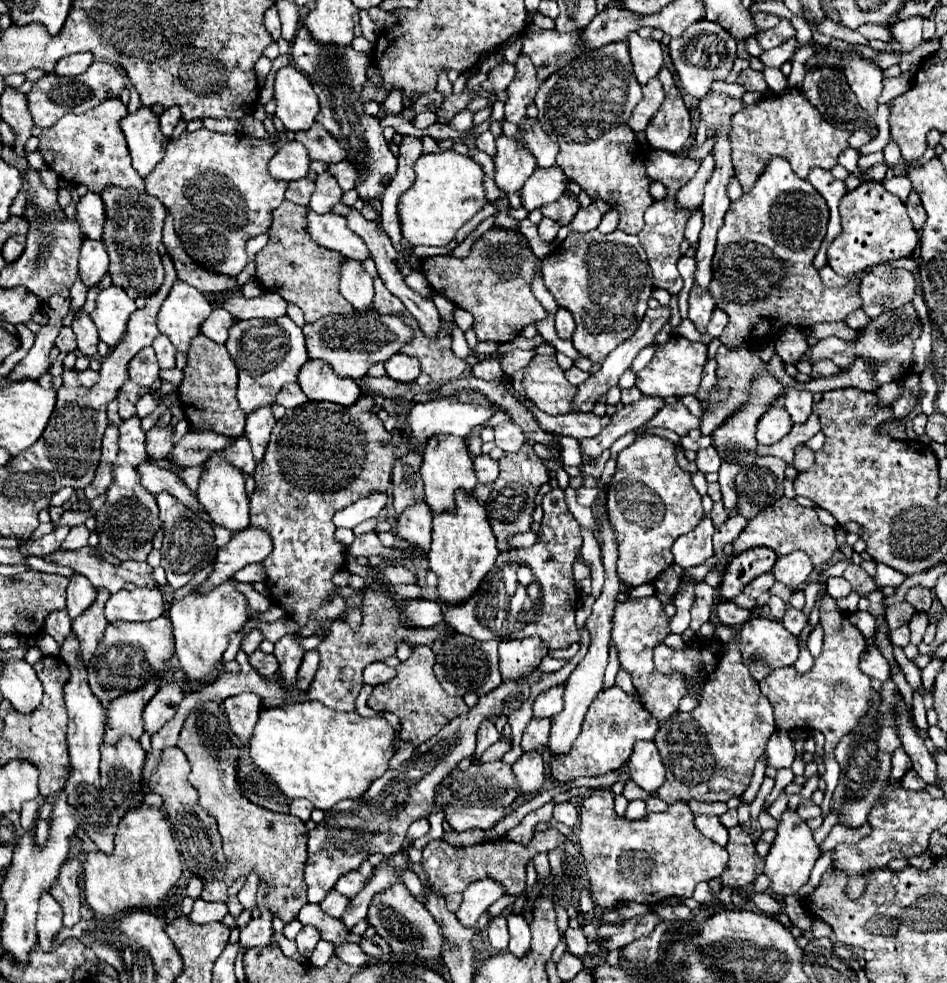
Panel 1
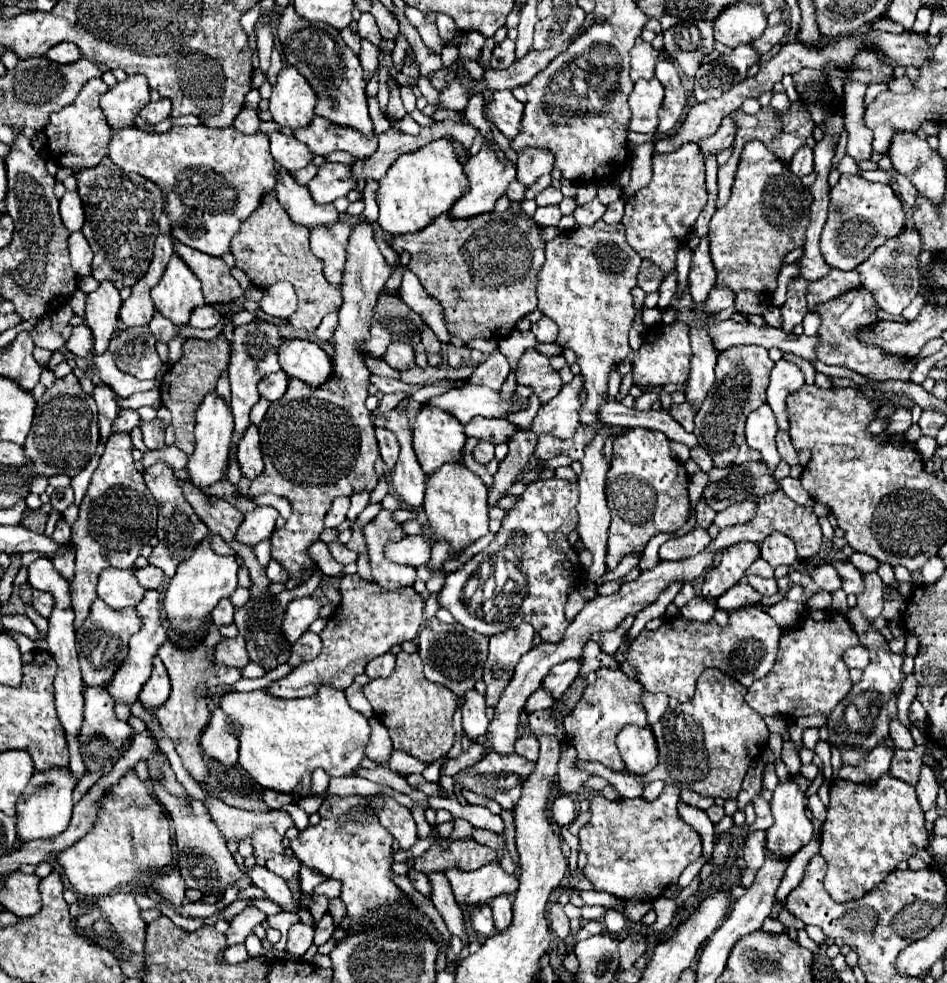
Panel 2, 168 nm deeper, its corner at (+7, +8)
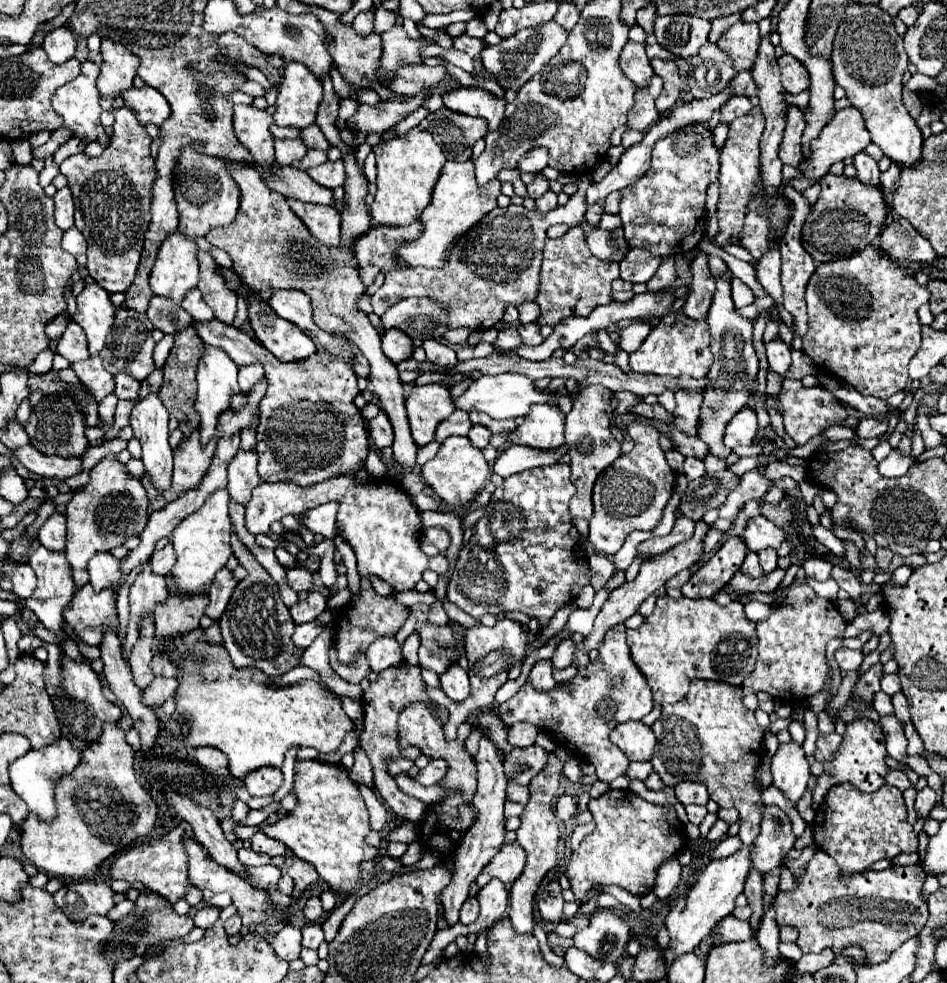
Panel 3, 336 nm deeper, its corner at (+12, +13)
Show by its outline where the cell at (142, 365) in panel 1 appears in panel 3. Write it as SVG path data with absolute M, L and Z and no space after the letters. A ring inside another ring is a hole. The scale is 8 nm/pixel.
M118 309L114 315L114 325L108 333L104 351L100 351L100 359L104 363L104 369L112 375L118 373L126 373L138 381L144 381L144 377L156 367L154 359L152 359L152 351L156 341L152 339L152 323L148 321L146 313L138 313L132 309Z

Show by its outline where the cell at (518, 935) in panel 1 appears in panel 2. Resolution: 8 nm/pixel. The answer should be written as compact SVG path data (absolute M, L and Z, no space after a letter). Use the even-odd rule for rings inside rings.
M497 896L491 902L493 908L493 920L495 920L495 928L499 932L503 932L505 928L509 928L511 920L513 920L513 910L511 910L511 902L507 896Z

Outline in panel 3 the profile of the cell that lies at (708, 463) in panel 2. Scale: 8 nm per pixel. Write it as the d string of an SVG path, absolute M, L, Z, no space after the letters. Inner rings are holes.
M686 457L686 461L684 461L684 475L688 479L700 479L704 473L706 471L704 471L704 463L702 461L698 461L694 457Z

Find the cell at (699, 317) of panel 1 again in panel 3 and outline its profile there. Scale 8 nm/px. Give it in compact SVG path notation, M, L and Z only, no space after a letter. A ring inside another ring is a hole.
M676 391L676 409L674 409L672 425L686 435L696 435L700 421L700 407L702 407L700 393Z

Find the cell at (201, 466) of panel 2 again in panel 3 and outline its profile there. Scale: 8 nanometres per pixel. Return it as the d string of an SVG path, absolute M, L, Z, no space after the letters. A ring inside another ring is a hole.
M204 345L204 355L200 357L198 361L198 399L196 399L196 411L198 415L202 417L200 421L200 435L202 435L202 443L208 443L208 439L212 439L212 435L216 433L216 421L218 421L218 415L230 407L230 399L232 395L240 393L240 387L238 387L238 381L236 381L236 375L238 375L238 365L224 353L220 351L218 347L208 347Z

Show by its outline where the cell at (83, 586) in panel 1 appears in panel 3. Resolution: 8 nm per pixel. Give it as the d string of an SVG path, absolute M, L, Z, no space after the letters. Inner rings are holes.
M54 511L38 529L38 541L48 547L50 551L64 553L66 545L66 523L64 523L64 513Z

